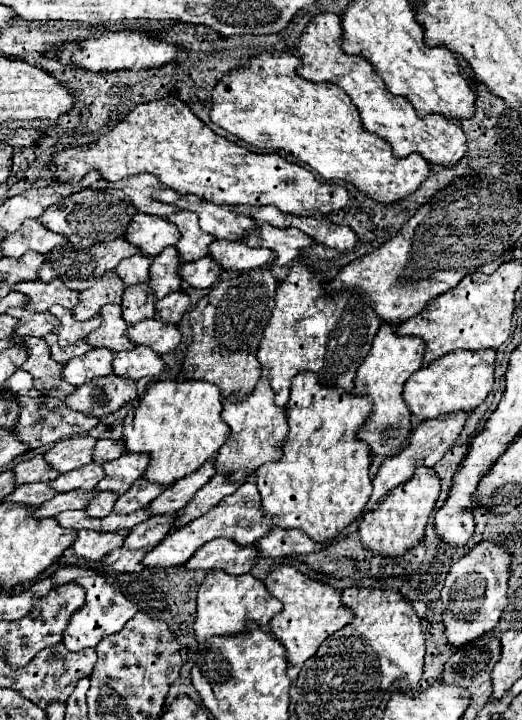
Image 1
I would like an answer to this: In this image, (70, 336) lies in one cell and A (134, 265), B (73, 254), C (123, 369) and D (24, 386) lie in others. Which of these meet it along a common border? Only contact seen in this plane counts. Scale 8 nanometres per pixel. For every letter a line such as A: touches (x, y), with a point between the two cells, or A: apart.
A: apart
B: apart
C: apart
D: apart

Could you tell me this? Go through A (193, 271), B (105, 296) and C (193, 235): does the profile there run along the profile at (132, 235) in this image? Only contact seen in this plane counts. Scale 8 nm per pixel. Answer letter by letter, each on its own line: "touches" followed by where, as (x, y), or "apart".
A: apart
B: apart
C: touches (174, 226)

